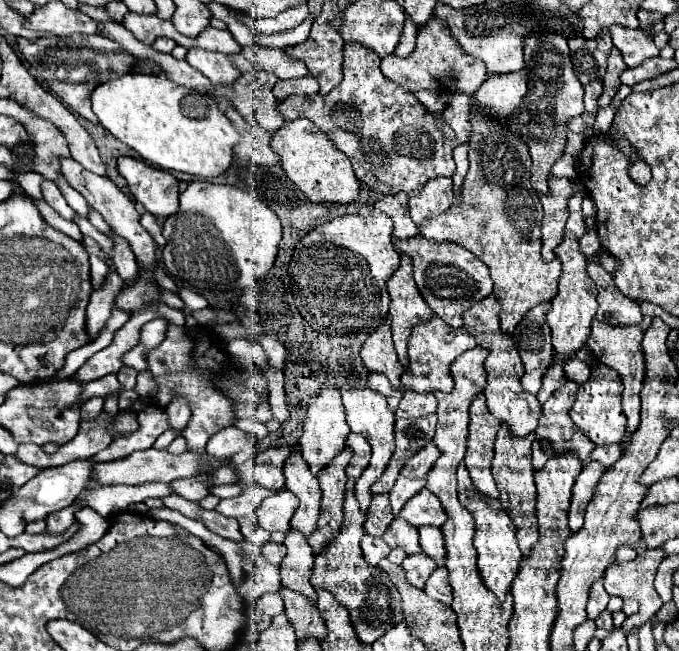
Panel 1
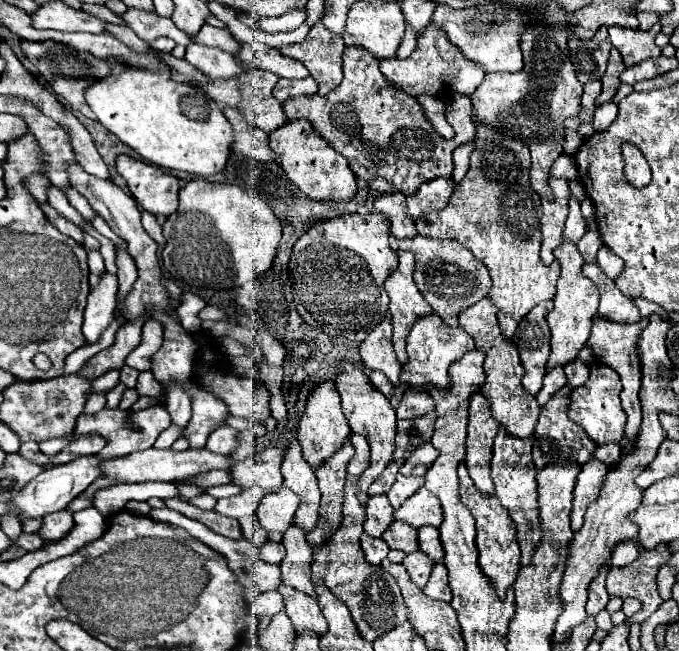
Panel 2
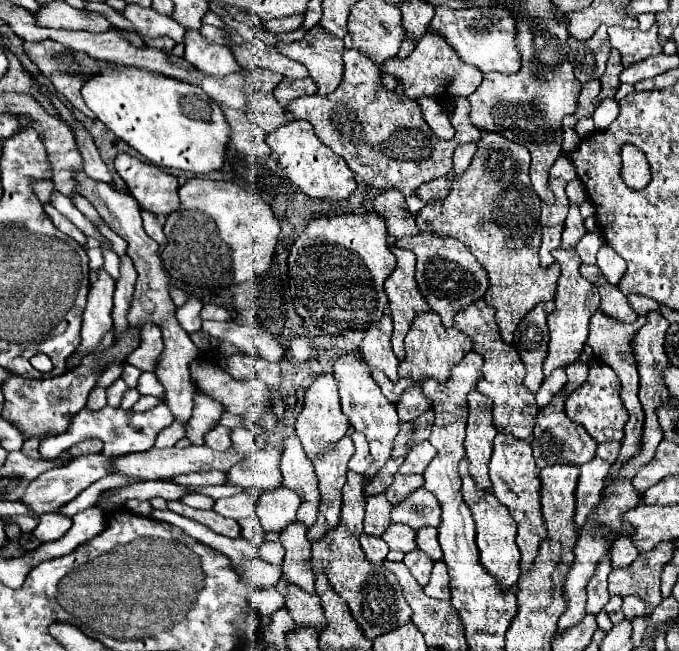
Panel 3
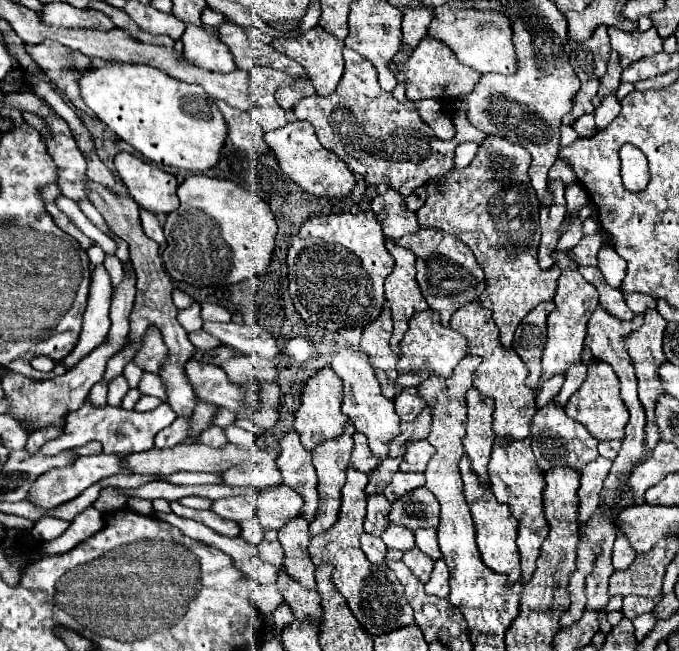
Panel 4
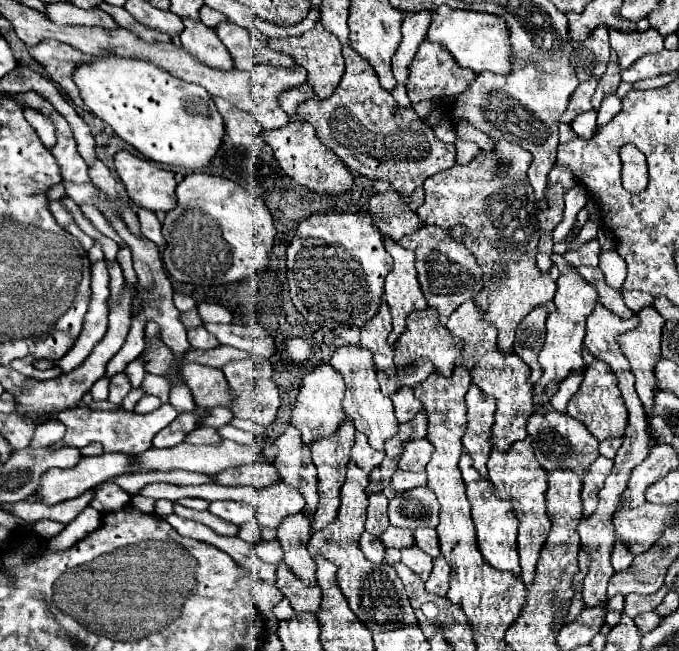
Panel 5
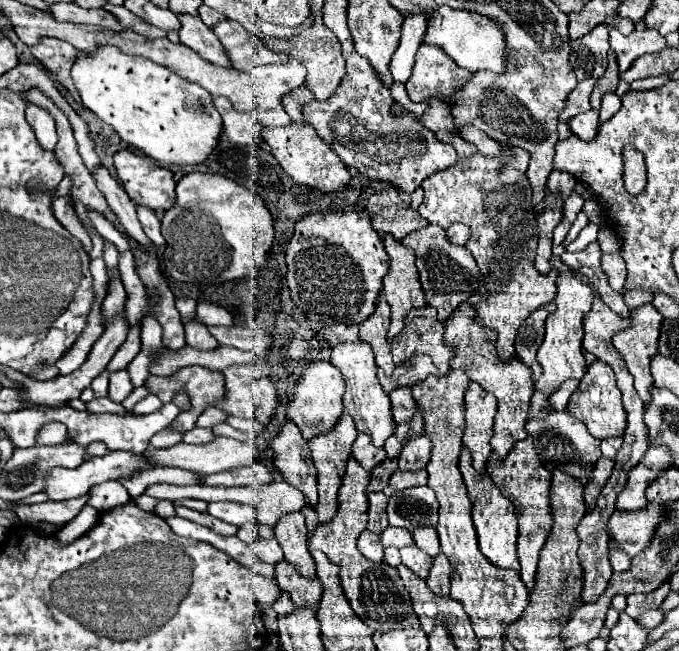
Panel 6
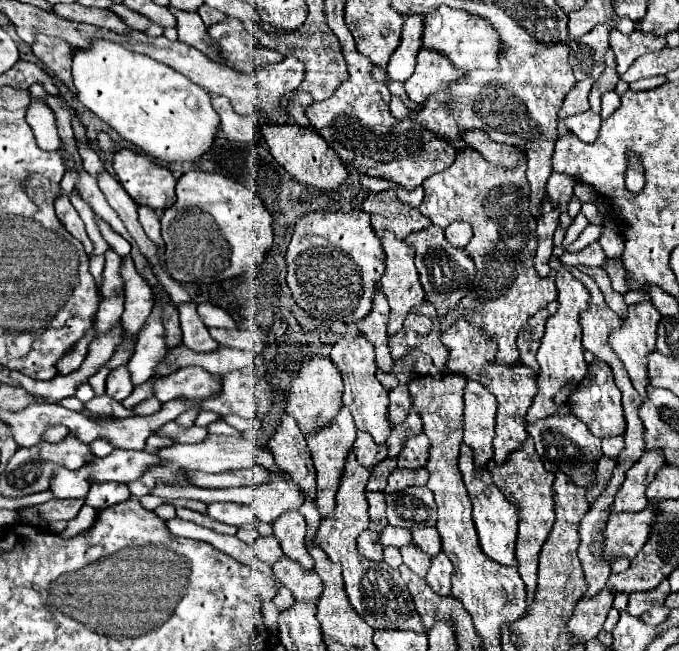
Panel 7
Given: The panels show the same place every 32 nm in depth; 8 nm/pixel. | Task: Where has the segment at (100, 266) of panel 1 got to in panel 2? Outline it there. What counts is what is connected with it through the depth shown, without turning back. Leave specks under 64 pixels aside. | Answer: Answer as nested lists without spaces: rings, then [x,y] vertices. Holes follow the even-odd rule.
[[[90,250],[88,258],[90,258],[90,274],[92,274],[92,278],[94,278],[94,274],[98,277],[102,276],[106,272],[106,268],[104,268],[104,260],[102,260],[100,252],[98,250]]]

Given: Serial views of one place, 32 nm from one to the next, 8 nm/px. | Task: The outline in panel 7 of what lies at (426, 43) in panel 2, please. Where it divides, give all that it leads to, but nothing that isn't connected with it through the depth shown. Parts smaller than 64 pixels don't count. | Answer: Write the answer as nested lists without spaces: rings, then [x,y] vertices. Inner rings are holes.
[[[420,48],[416,56],[416,68],[410,80],[404,84],[406,92],[412,102],[424,102],[430,94],[436,94],[438,90],[448,90],[448,86],[454,80],[464,78],[466,72],[460,68],[454,68],[450,60],[442,52],[436,52],[432,48]]]

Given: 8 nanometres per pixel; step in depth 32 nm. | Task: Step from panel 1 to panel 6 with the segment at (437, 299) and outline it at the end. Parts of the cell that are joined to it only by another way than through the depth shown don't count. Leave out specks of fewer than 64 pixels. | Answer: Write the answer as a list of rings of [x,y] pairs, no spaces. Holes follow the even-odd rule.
[[[438,226],[420,228],[400,240],[406,248],[414,248],[416,252],[416,268],[420,274],[420,284],[426,294],[426,302],[438,310],[438,320],[444,322],[468,296],[478,290],[480,282],[480,268],[474,256],[464,248],[456,246],[446,238],[446,230]]]

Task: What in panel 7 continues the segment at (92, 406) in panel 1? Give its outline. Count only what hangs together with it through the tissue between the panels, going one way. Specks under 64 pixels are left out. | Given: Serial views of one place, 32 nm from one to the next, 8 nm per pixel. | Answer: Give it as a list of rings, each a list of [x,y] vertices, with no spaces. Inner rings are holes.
[[[104,366],[104,368],[102,368],[98,374],[94,374],[94,376],[90,378],[90,382],[88,382],[98,396],[106,392],[106,376],[108,376],[108,374],[110,374],[110,370]]]

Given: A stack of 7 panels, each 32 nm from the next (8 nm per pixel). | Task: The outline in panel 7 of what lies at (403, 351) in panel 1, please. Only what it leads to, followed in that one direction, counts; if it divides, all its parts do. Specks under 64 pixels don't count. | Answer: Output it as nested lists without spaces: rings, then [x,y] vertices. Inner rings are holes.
[[[382,232],[382,248],[386,252],[386,274],[380,280],[380,290],[384,292],[390,304],[390,322],[388,322],[388,336],[396,334],[402,328],[404,318],[408,316],[410,308],[424,302],[424,290],[418,280],[418,272],[414,266],[414,250],[408,248],[404,240],[398,240],[392,232]]]

